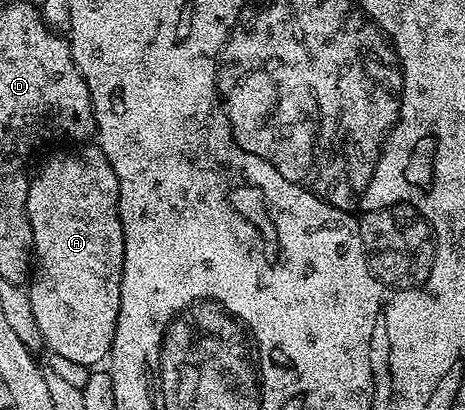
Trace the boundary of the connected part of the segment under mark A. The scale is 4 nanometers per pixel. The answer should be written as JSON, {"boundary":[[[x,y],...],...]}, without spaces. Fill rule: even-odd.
{"boundary":[[[82,146],[77,150],[62,150],[59,156],[54,156],[42,168],[42,173],[30,181],[30,189],[26,195],[26,213],[30,229],[34,235],[32,249],[32,275],[28,280],[28,291],[32,302],[32,314],[36,314],[36,322],[40,326],[42,343],[50,352],[60,354],[60,358],[68,358],[72,362],[80,362],[87,366],[98,366],[107,359],[110,347],[116,334],[116,322],[120,314],[120,286],[122,285],[122,267],[124,266],[124,230],[118,213],[118,179],[103,154],[97,146]]]}

